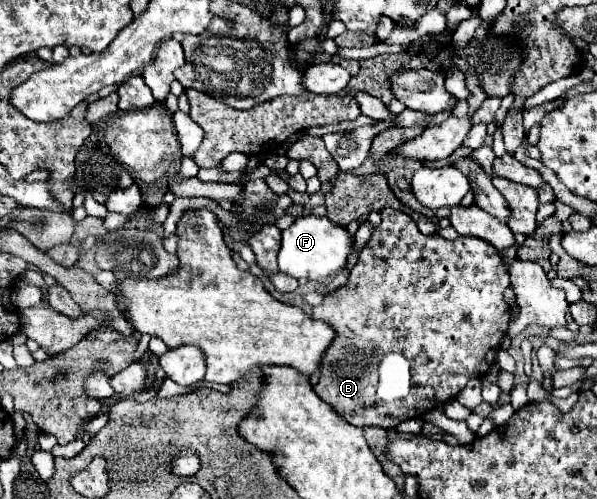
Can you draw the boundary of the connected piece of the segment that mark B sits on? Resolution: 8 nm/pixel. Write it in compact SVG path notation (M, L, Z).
M395 209L381 211L381 217L383 217L383 223L379 227L375 227L375 233L369 239L369 247L365 247L365 251L359 255L357 265L351 269L349 283L345 287L337 289L335 293L325 295L323 303L319 307L313 307L311 317L329 323L337 331L337 339L333 341L333 347L329 347L329 351L325 353L323 373L311 375L311 385L313 385L315 393L325 403L329 403L351 425L357 425L357 427L379 425L383 429L389 429L389 427L397 427L405 419L411 419L411 417L419 419L421 415L431 411L435 405L443 405L443 403L451 401L471 379L483 377L489 371L489 367L497 359L497 351L507 333L509 307L503 301L503 291L511 285L511 281L509 281L509 271L505 269L497 249L479 237L457 237L455 241L447 241L437 233L423 235L417 229L417 223L407 213L395 211Z

